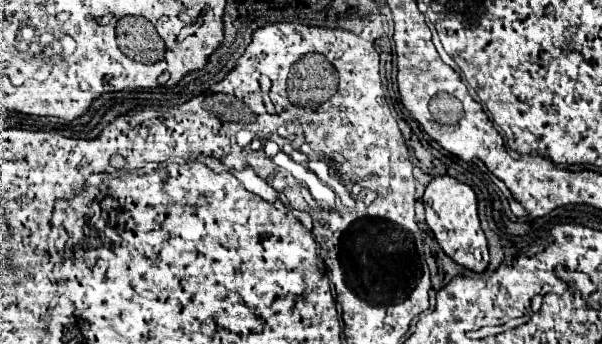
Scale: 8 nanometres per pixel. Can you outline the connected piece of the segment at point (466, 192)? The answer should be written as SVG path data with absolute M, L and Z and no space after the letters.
M448 174L436 176L426 186L424 206L426 206L426 224L434 232L442 250L460 266L474 272L484 272L488 266L488 244L480 228L478 200L474 190L468 184L456 180L454 176L448 176Z

